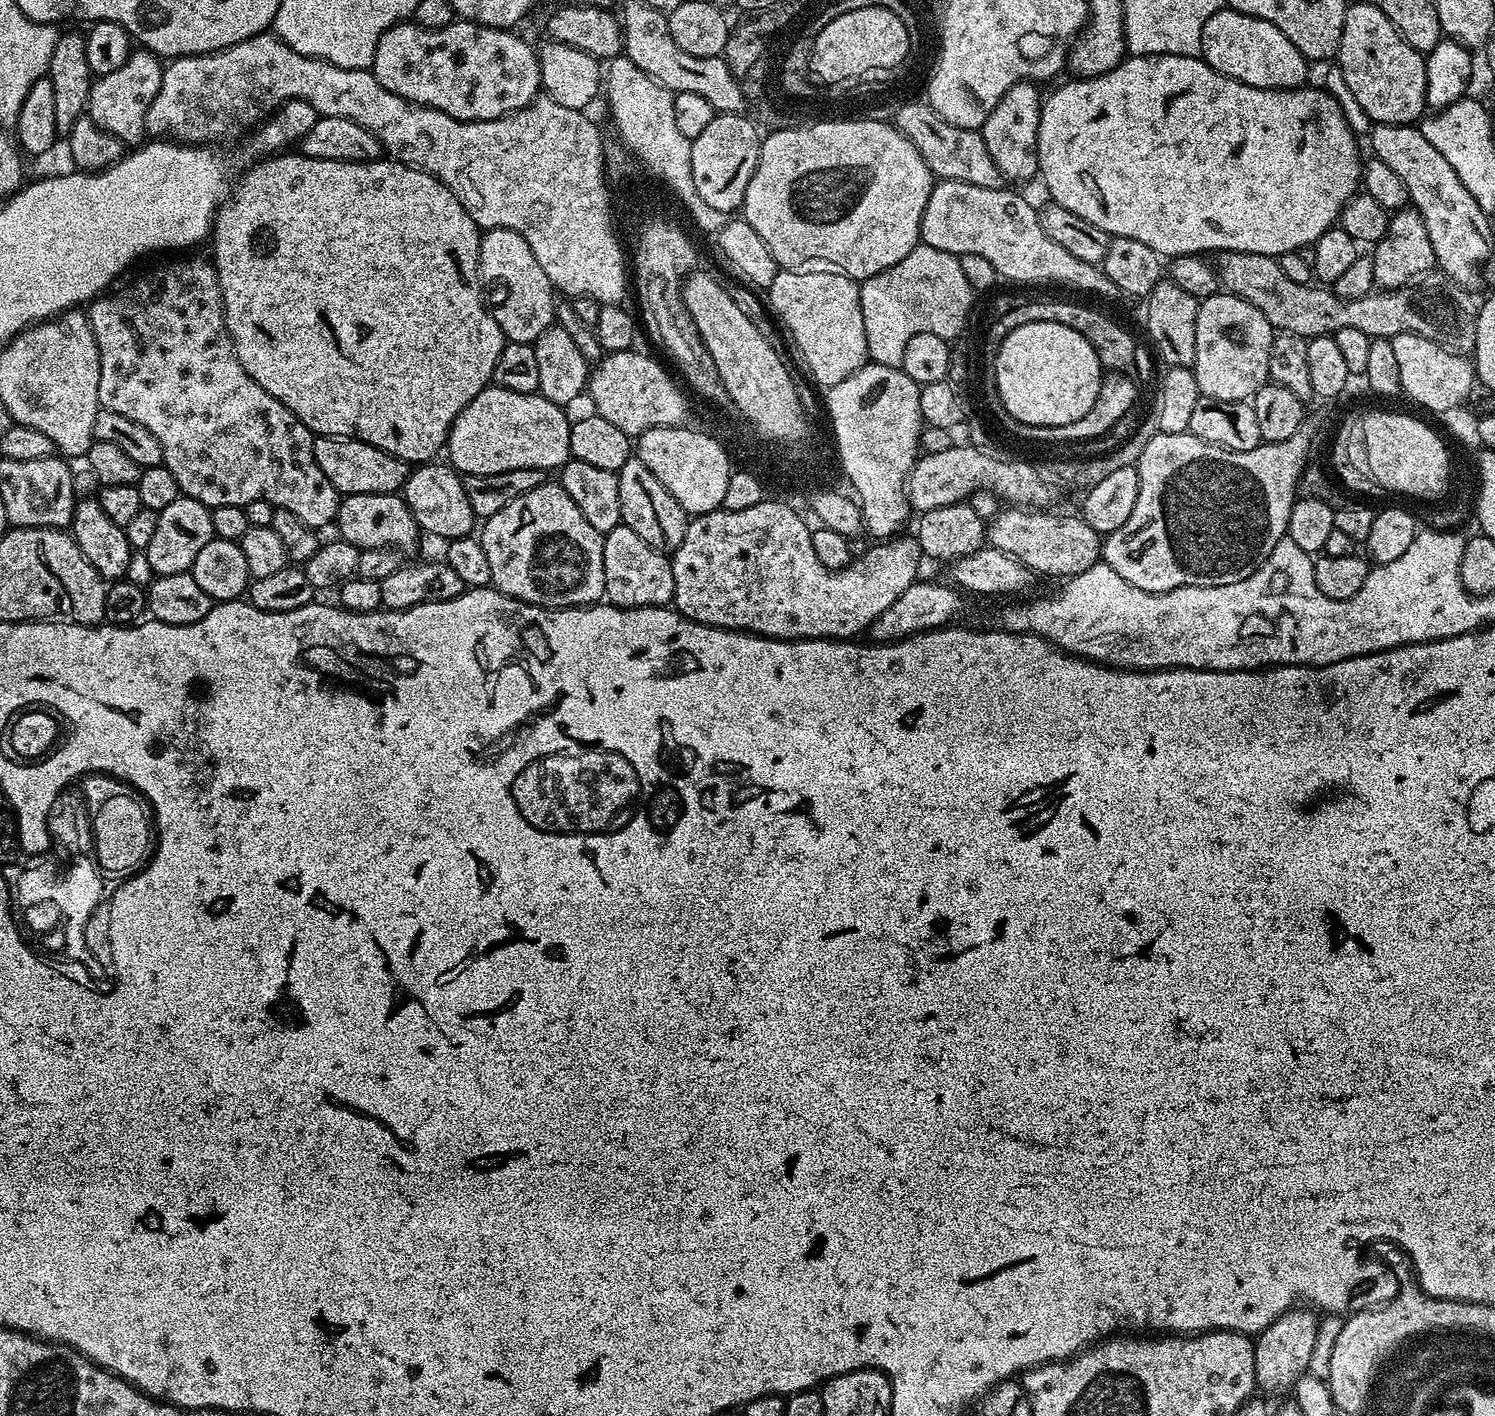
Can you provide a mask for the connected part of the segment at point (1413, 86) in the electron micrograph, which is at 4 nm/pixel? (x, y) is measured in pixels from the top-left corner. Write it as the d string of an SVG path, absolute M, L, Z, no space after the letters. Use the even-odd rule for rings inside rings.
M1349 3L1346 22L1342 22L1342 42L1334 60L1340 63L1340 76L1353 102L1372 119L1373 125L1415 125L1425 115L1425 53L1414 50L1378 6Z

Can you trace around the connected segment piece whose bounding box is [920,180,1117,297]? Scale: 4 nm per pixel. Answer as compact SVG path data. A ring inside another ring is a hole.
M957 180L933 183L920 223L921 241L953 256L978 254L994 266L997 277L1005 276L1016 284L1069 284L1080 292L1115 297L1116 287L1106 278L1103 267L1082 262L1062 250L1042 230L1037 209L1028 205L1026 197L1007 187L987 188Z

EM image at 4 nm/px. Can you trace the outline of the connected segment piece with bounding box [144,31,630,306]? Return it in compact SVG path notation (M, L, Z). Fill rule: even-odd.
M267 31L261 32L260 35L254 38L246 38L246 42L238 42L234 46L225 48L223 52L207 52L201 56L177 56L169 59L162 74L162 86L158 90L154 102L148 107L144 126L147 135L152 138L160 138L167 134L173 141L181 144L212 146L217 143L215 140L232 140L235 136L242 135L243 132L249 131L248 133L251 133L257 125L269 119L276 109L288 100L306 102L320 116L350 118L354 122L358 122L358 126L370 130L370 134L374 134L374 138L378 138L381 149L391 159L400 164L409 164L412 168L420 168L423 172L429 172L432 176L440 179L454 194L454 198L458 198L458 202L462 202L462 206L468 209L470 218L474 218L477 228L481 230L505 228L506 230L514 230L514 234L526 238L530 250L534 250L534 258L538 258L538 266L542 266L542 270L546 270L552 287L557 293L565 292L568 295L565 297L568 298L577 296L594 298L602 306L606 304L620 306L625 303L624 287L627 284L629 287L630 276L626 271L626 252L624 256L619 242L616 241L616 232L612 229L614 204L610 199L609 186L605 180L603 146L601 144L602 133L600 134L599 130L596 129L596 124L590 117L584 116L588 114L585 114L581 109L562 106L562 102L554 102L547 94L537 95L536 99L522 110L512 112L508 116L503 116L497 120L459 120L458 118L450 118L450 114L446 114L442 110L423 108L421 104L411 104L406 98L402 98L398 94L390 94L390 90L386 90L386 86L382 86L382 82L378 82L378 78L374 78L372 71L367 68L343 68L342 66L334 66L325 60L315 60L309 56L303 56L298 54L298 50L286 46L286 42L282 42L279 36Z

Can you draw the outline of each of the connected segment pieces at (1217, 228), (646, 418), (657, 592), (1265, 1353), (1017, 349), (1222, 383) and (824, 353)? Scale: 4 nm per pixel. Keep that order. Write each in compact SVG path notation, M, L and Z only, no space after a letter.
M1133 56L1120 61L1116 68L1109 72L1099 74L1088 74L1083 78L1072 78L1069 84L1064 84L1061 88L1056 88L1052 93L1043 97L1040 105L1040 121L1038 122L1038 173L1039 179L1044 179L1044 188L1049 192L1051 203L1058 206L1066 206L1066 210L1071 210L1078 214L1078 218L1086 218L1086 222L1098 226L1108 232L1109 237L1121 236L1122 238L1135 238L1136 241L1150 246L1162 258L1174 256L1195 256L1197 254L1219 254L1221 252L1249 252L1250 254L1262 254L1263 256L1280 257L1287 252L1298 252L1315 245L1316 239L1327 230L1333 227L1340 219L1340 211L1346 206L1346 202L1351 196L1357 195L1358 185L1362 180L1362 159L1360 160L1360 148L1356 145L1356 136L1352 133L1352 128L1348 125L1348 120L1344 117L1344 112L1340 109L1340 104L1328 92L1323 92L1320 88L1259 88L1238 82L1218 70L1214 70L1200 56Z
M636 351L609 352L591 369L586 392L592 395L595 415L606 418L606 422L618 426L618 430L633 438L639 438L651 428L683 425L687 421L684 419L688 416L689 400L685 389L659 359L656 361L654 357Z
M623 522L614 530L603 533L604 595L607 603L617 608L663 608L674 598L674 570L671 559L665 553L646 546L630 526Z
M1297 1306L1289 1308L1286 1314L1279 1316L1273 1324L1263 1328L1255 1337L1254 1374L1257 1389L1261 1393L1264 1391L1265 1397L1283 1397L1291 1393L1301 1376L1308 1372L1310 1358L1314 1354L1314 1342L1318 1342L1320 1322L1321 1317L1311 1307Z
M1030 322L1026 326L1018 326L1018 330L1009 334L1002 346L996 349L995 373L1000 404L1018 423L1034 427L1066 426L1070 422L1078 422L1078 418L1094 406L1102 379L1100 359L1098 354L1094 354L1090 342L1086 342L1078 330L1070 330L1070 326L1062 326L1058 322Z
M1217 294L1200 301L1196 323L1194 371L1201 396L1219 400L1251 401L1260 387L1269 383L1268 363L1274 329L1262 314L1237 296Z
M808 270L777 271L766 296L791 347L792 344L796 347L801 362L808 367L811 383L821 384L821 389L827 390L869 363L866 326L862 326L860 284L839 270L804 271Z

